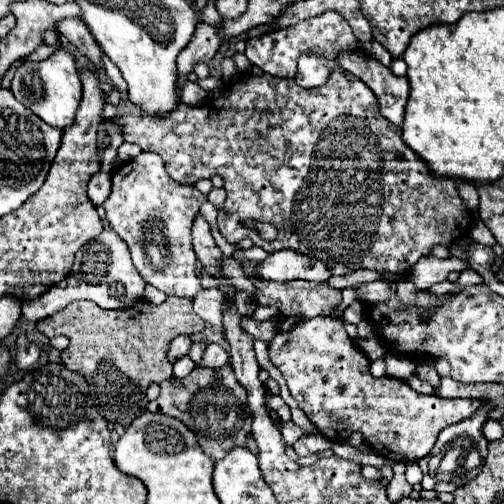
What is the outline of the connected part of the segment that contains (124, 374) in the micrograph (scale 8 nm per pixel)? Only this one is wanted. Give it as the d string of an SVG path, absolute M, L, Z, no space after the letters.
M166 298L164 304L156 306L150 304L148 300L138 300L126 308L118 310L102 310L100 306L92 302L70 302L64 310L56 312L50 318L38 320L38 330L42 334L52 334L52 336L68 336L70 346L62 352L62 364L74 372L82 372L88 386L90 386L90 396L98 408L98 412L110 422L110 424L120 424L128 426L136 416L146 412L148 398L146 398L146 388L152 382L164 382L172 378L172 364L166 360L166 350L172 338L180 334L196 334L204 330L204 320L192 310L192 300L188 298Z

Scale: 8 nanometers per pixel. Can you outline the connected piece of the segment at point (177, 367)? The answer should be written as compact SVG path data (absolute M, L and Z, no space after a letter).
M184 356L184 358L180 358L176 364L174 364L174 376L176 378L182 378L182 376L188 376L192 370L194 370L194 362L188 358L188 356Z

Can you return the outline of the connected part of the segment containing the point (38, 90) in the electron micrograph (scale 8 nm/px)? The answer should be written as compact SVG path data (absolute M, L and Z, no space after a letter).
M60 48L42 62L24 62L16 70L10 90L16 96L16 100L20 100L26 108L30 108L46 124L56 128L68 128L68 124L72 124L74 120L76 108L82 98L82 82L78 78L74 54Z

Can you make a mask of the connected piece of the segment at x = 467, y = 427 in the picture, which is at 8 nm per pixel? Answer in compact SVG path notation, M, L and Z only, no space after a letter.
M484 400L484 406L482 406L474 416L470 416L470 418L458 422L458 424L452 424L452 426L444 428L444 430L440 432L440 436L438 436L438 442L436 442L434 450L432 450L432 454L444 452L446 446L450 444L450 440L454 440L454 438L458 438L458 436L468 436L470 440L476 442L476 450L482 454L482 458L486 458L486 454L488 454L488 442L486 442L486 438L484 438L484 434L482 434L482 426L484 426L484 422L488 420L488 412L490 412L492 408L494 408L494 404L488 402L488 400Z

